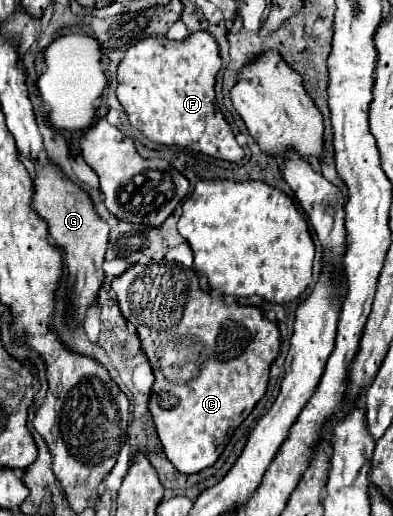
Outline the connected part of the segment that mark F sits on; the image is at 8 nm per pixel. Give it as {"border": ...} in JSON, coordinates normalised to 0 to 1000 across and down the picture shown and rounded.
{"border":[[[494,62],[463,81],[427,74],[366,74],[346,89],[336,89],[300,124],[295,186],[321,213],[331,240],[346,252],[356,252],[377,271],[417,283],[478,287],[575,314],[611,314],[621,306],[621,291],[606,283],[590,248],[580,244],[550,202],[545,163],[560,132],[565,132],[560,93],[529,62]]]}

